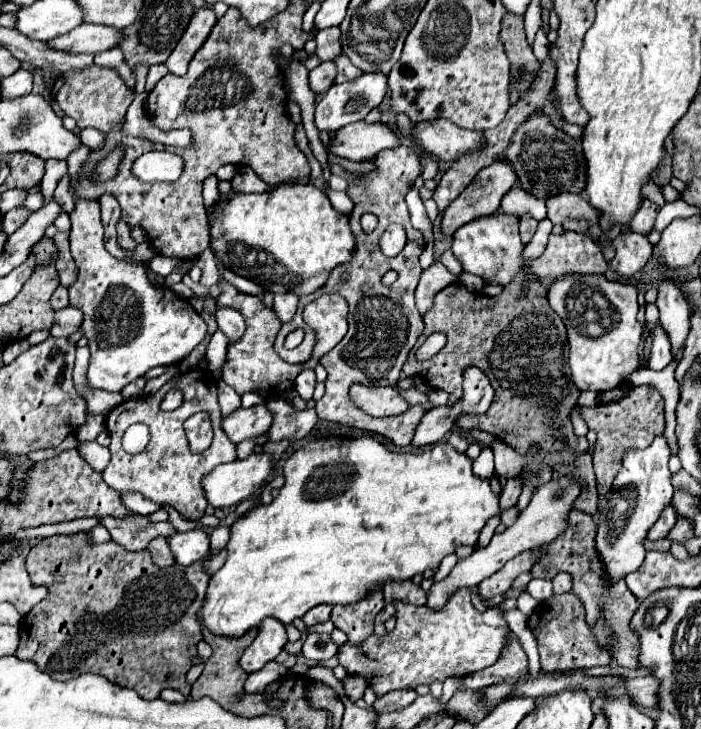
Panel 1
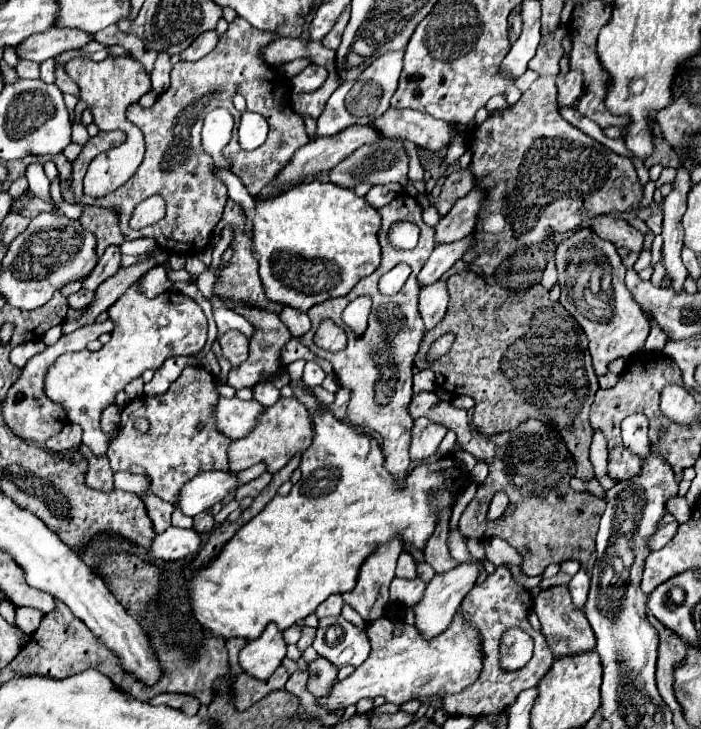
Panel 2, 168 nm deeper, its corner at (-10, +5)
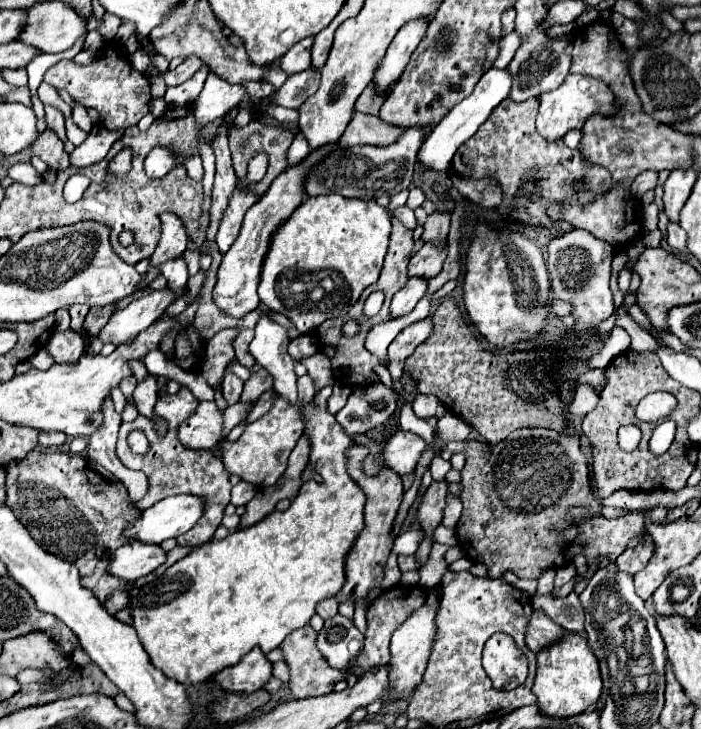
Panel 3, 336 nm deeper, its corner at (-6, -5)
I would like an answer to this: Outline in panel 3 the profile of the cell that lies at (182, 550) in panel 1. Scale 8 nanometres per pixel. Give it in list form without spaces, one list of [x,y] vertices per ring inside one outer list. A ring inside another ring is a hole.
[[[132,542],[116,550],[108,572],[122,580],[138,580],[164,564],[166,556],[168,552],[162,546],[146,546],[146,542]]]

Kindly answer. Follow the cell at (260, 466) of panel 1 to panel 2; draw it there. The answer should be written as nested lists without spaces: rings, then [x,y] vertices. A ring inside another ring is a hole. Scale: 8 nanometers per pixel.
[[[202,472],[180,488],[174,502],[178,510],[186,516],[196,516],[218,502],[224,502],[238,488],[238,478],[234,472]]]

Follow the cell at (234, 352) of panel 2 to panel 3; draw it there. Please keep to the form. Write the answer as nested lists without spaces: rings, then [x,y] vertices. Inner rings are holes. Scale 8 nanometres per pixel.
[[[228,368],[224,374],[224,380],[222,380],[222,392],[224,392],[224,398],[228,400],[228,404],[238,402],[240,394],[242,394],[242,386],[244,386],[244,382]]]

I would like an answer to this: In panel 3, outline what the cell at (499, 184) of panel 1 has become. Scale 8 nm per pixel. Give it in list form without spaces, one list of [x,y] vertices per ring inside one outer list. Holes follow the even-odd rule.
[[[426,242],[412,258],[408,266],[408,276],[422,276],[422,278],[434,278],[448,256],[448,244],[446,250],[438,250],[438,246]]]

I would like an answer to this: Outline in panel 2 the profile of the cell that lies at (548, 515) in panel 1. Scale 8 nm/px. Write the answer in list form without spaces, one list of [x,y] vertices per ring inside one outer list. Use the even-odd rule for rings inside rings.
[[[478,562],[478,564],[460,564],[460,566],[456,566],[456,568],[452,568],[452,570],[444,572],[444,574],[436,574],[428,582],[422,600],[412,608],[414,610],[414,626],[416,626],[416,630],[420,632],[420,636],[424,640],[436,638],[438,634],[442,634],[452,624],[452,618],[458,612],[462,598],[476,584],[480,568],[482,568],[482,562]]]

